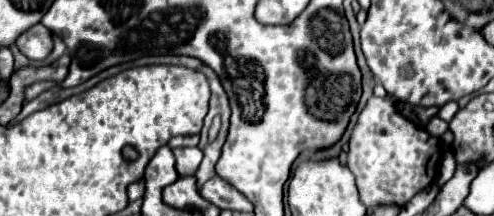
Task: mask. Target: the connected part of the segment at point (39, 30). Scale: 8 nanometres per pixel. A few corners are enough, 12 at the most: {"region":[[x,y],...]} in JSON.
{"region":[[43,24],[25,30],[17,48],[29,60],[47,58],[53,34]]}

